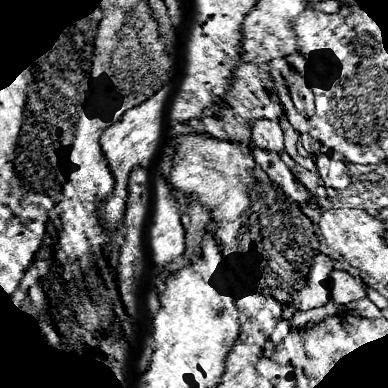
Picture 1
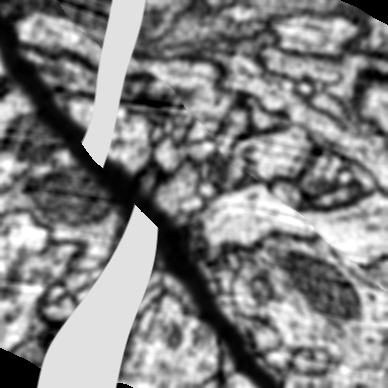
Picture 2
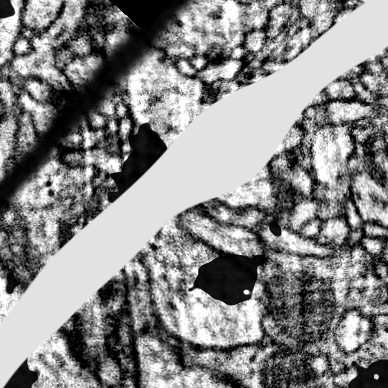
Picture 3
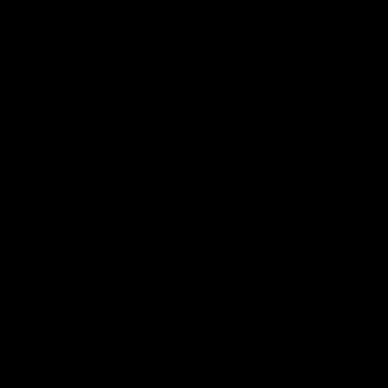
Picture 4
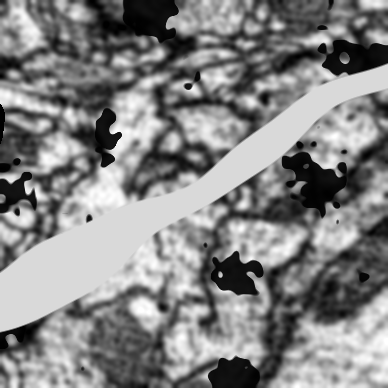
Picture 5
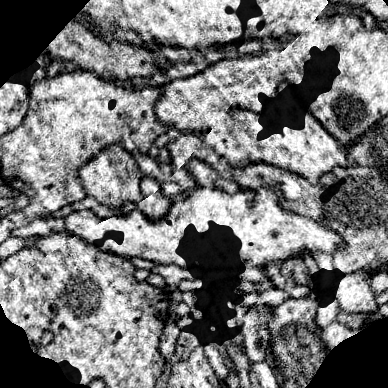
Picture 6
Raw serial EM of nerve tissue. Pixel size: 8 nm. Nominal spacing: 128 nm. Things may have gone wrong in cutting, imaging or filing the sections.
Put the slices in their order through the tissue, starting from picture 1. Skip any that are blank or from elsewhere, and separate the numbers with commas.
1, 5, 6, 3, 2

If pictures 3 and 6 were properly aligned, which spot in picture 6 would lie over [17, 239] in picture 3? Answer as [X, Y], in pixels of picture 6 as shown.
[156, 54]

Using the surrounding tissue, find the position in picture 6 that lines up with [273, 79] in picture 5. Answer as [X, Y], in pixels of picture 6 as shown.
[51, 192]

